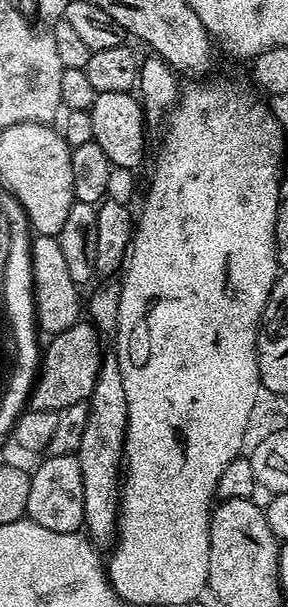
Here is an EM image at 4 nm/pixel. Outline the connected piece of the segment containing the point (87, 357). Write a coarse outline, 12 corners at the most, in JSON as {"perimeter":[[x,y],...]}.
{"perimeter":[[99,330],[50,337],[29,407],[59,413],[90,401],[102,364]]}

